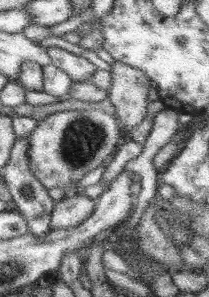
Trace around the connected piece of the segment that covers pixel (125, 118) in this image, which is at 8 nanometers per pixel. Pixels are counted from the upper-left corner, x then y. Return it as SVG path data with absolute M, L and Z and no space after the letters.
M121 61L111 65L110 73L112 81L108 99L115 107L115 117L123 128L125 139L129 139L129 132L139 126L146 116L147 96L152 82L142 70Z

